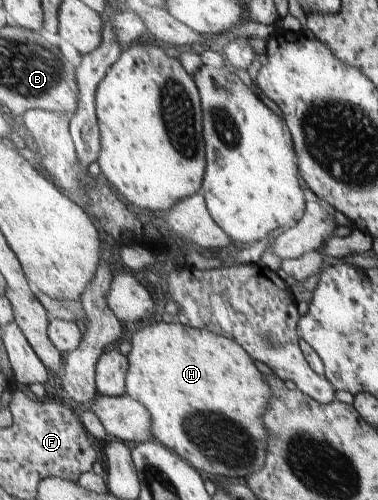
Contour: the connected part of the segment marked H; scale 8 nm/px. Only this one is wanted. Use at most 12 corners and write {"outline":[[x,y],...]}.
{"outline":[[137,330],[127,392],[194,468],[265,465],[273,390],[239,342]]}

